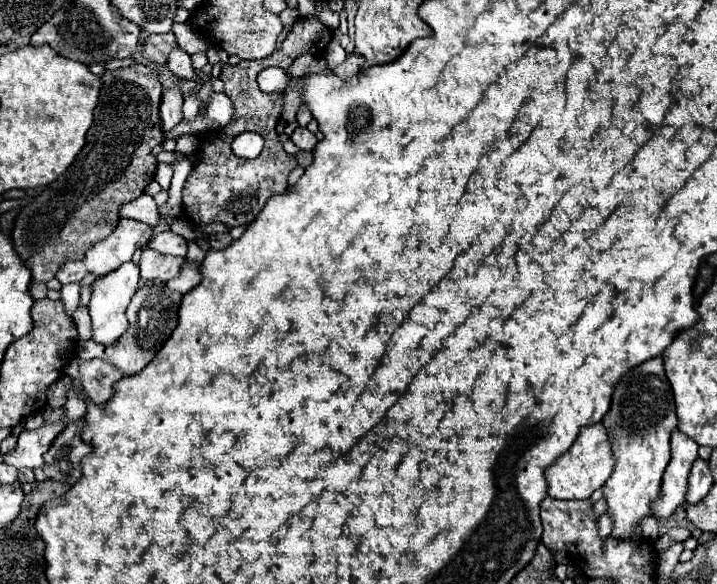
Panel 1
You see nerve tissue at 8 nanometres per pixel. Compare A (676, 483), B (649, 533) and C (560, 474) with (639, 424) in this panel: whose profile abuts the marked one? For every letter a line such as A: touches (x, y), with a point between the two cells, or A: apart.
A: touches (663, 473)
B: touches (643, 519)
C: touches (611, 453)

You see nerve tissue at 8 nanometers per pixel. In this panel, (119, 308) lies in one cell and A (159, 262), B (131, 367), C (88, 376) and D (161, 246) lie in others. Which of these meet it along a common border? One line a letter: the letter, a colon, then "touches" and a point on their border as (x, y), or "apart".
A: touches (139, 275)
B: touches (127, 321)
C: apart
D: apart

